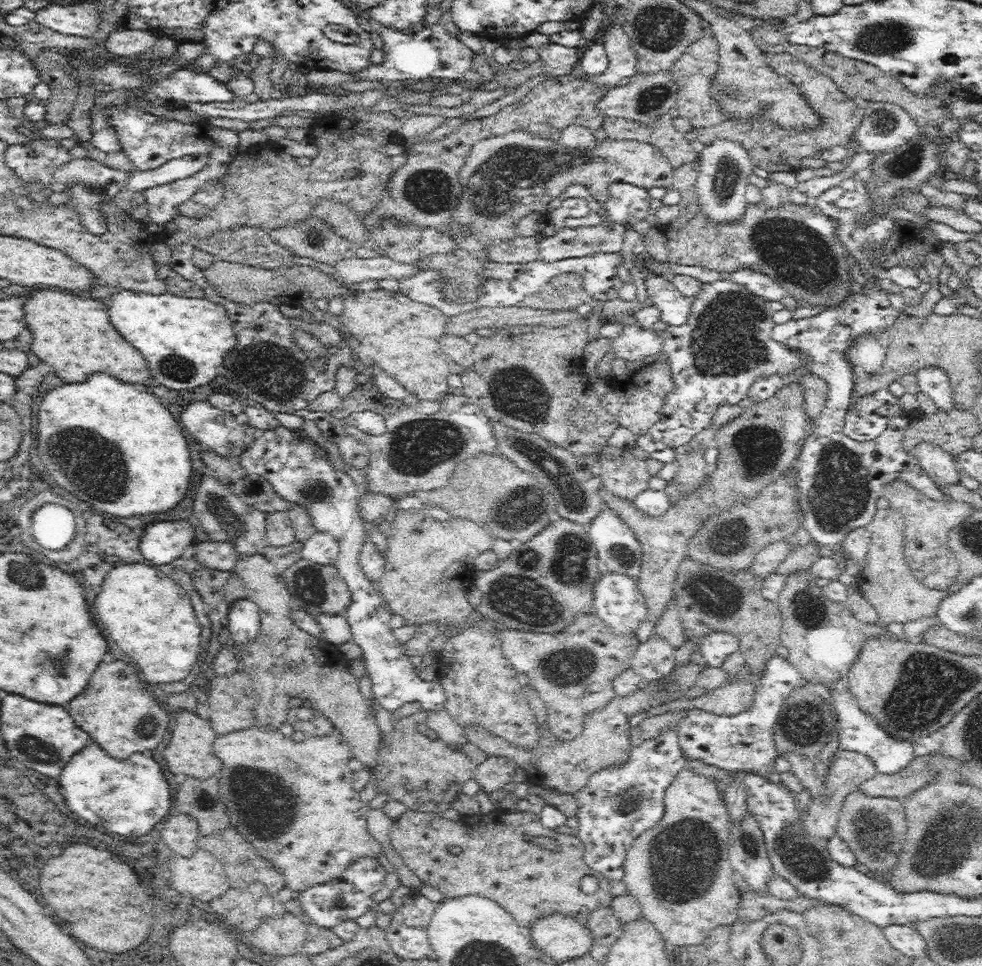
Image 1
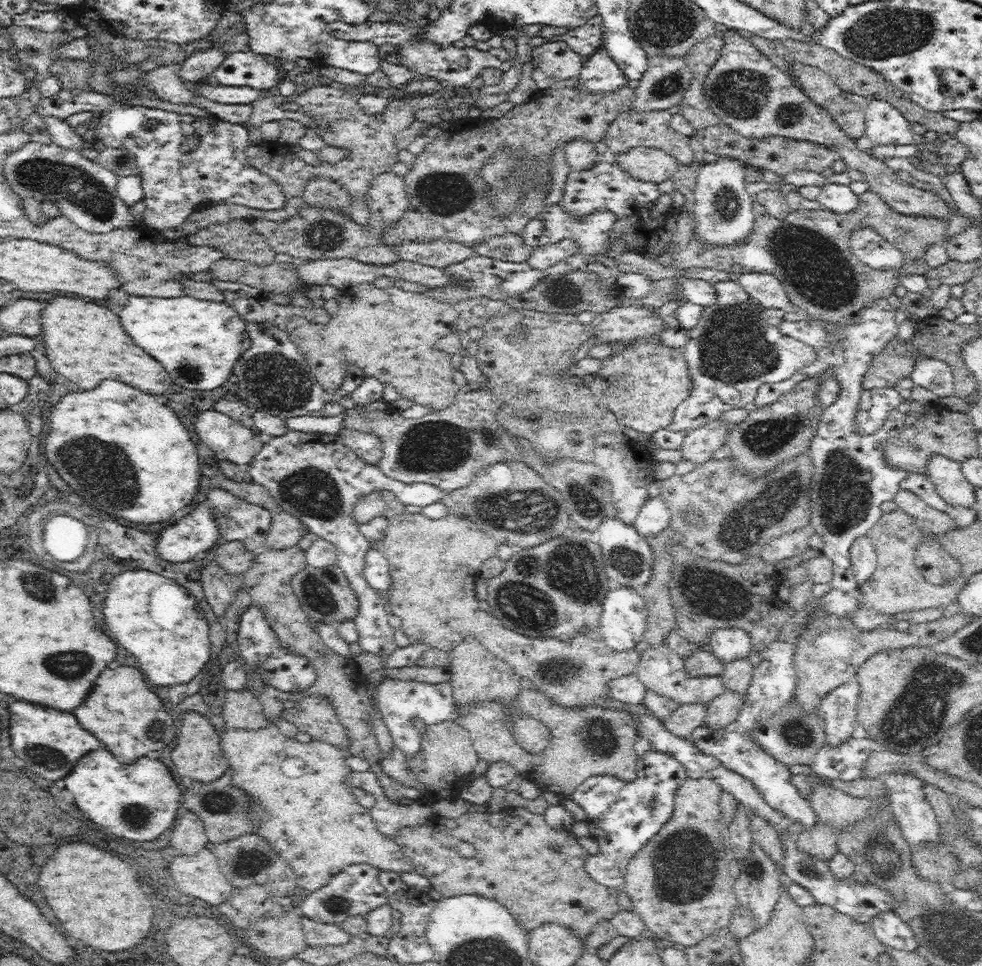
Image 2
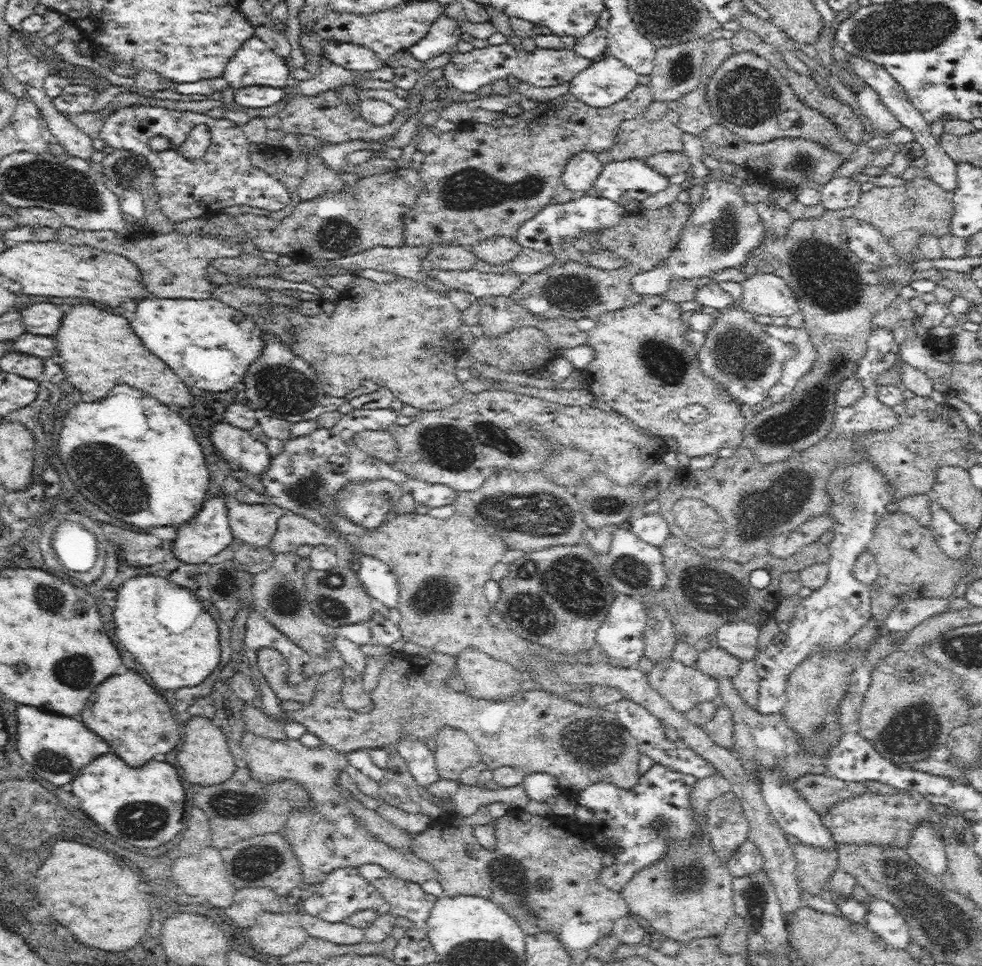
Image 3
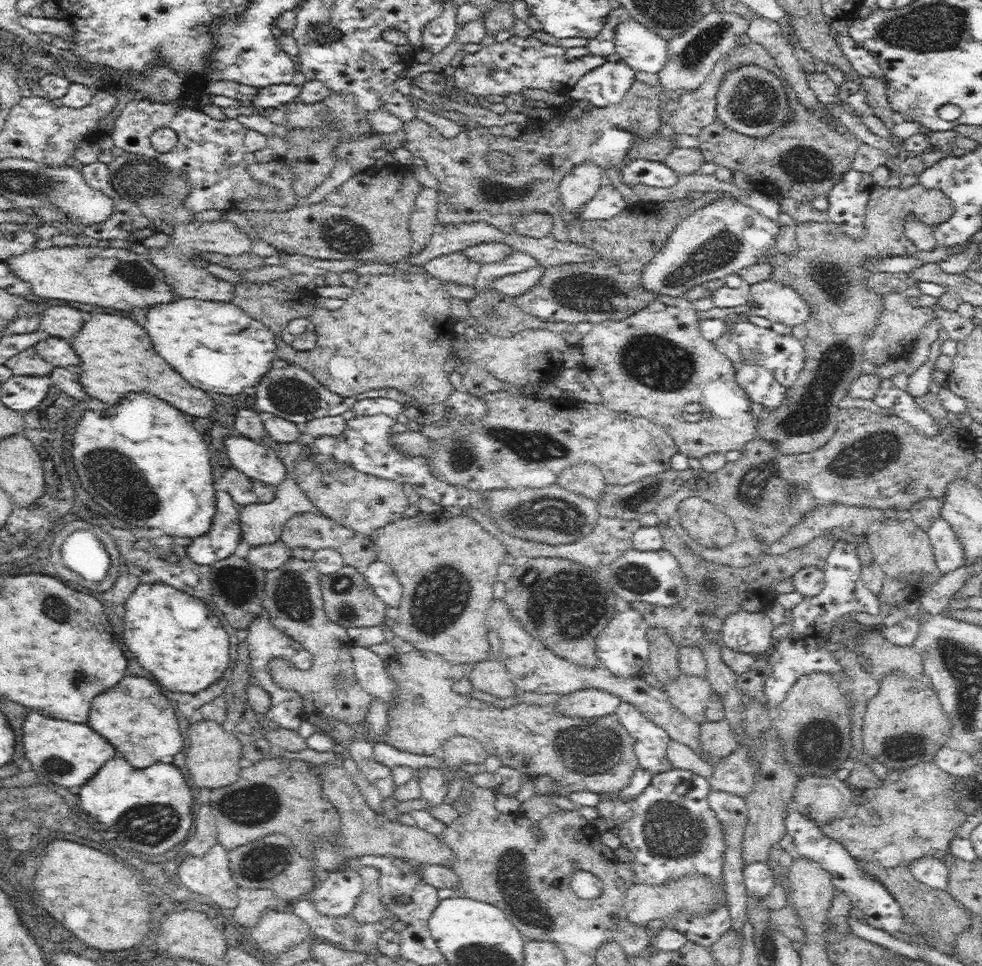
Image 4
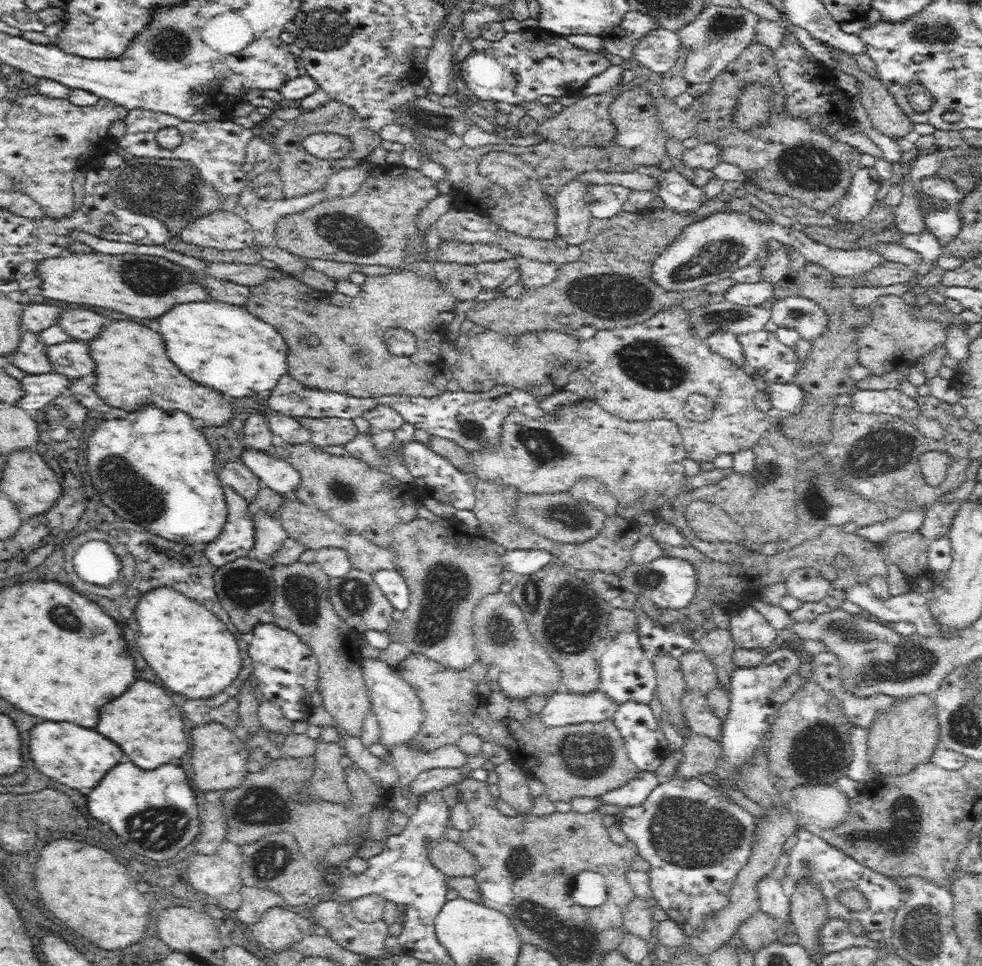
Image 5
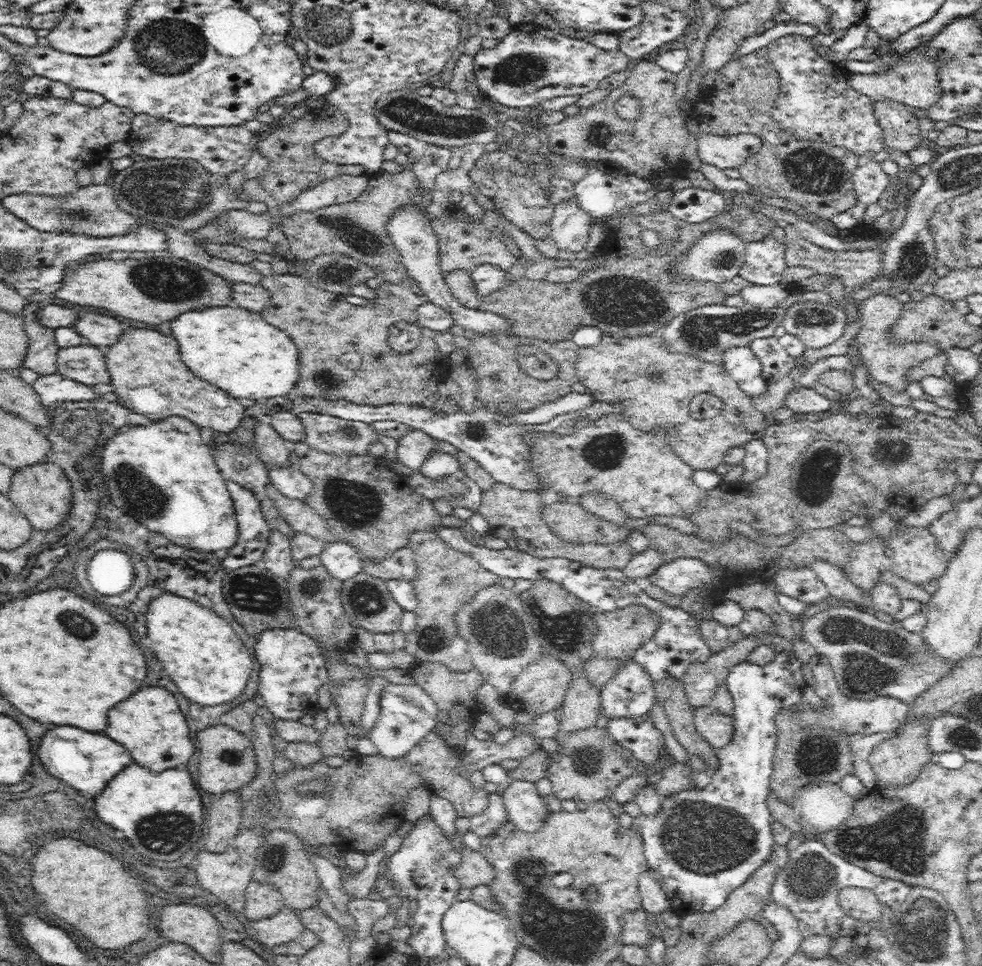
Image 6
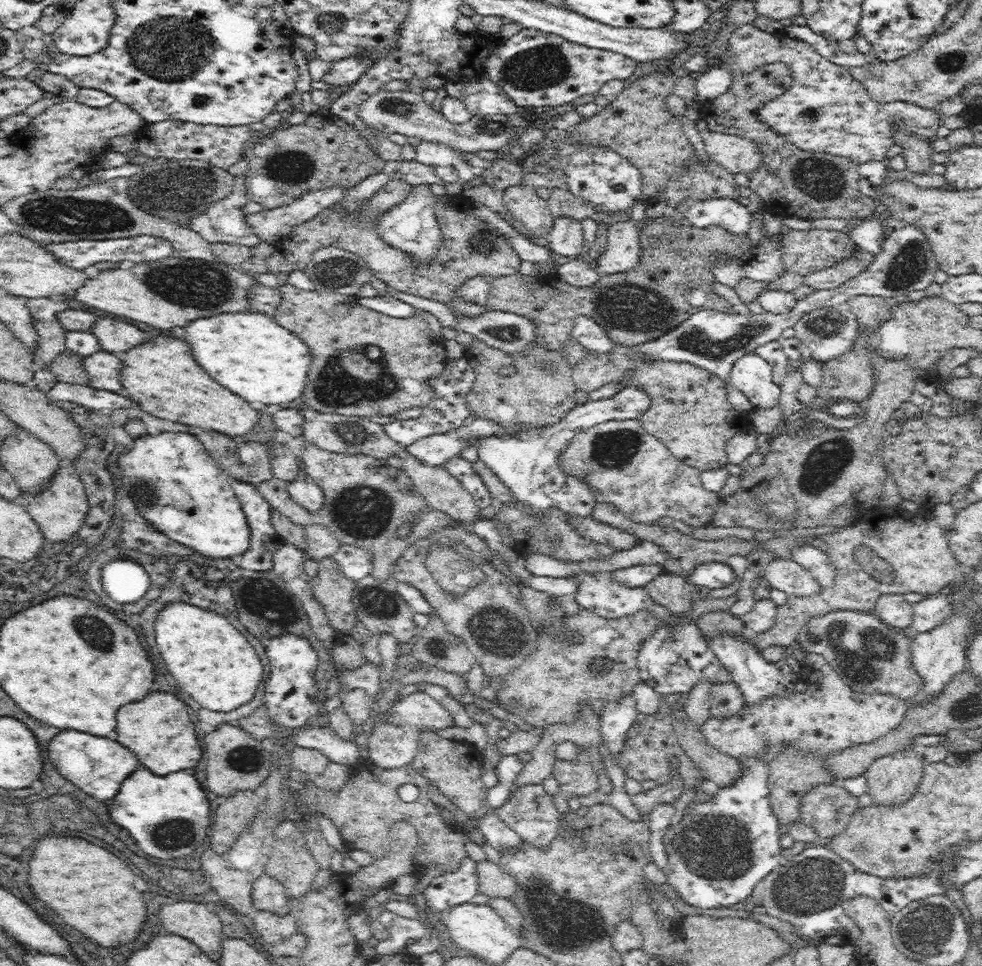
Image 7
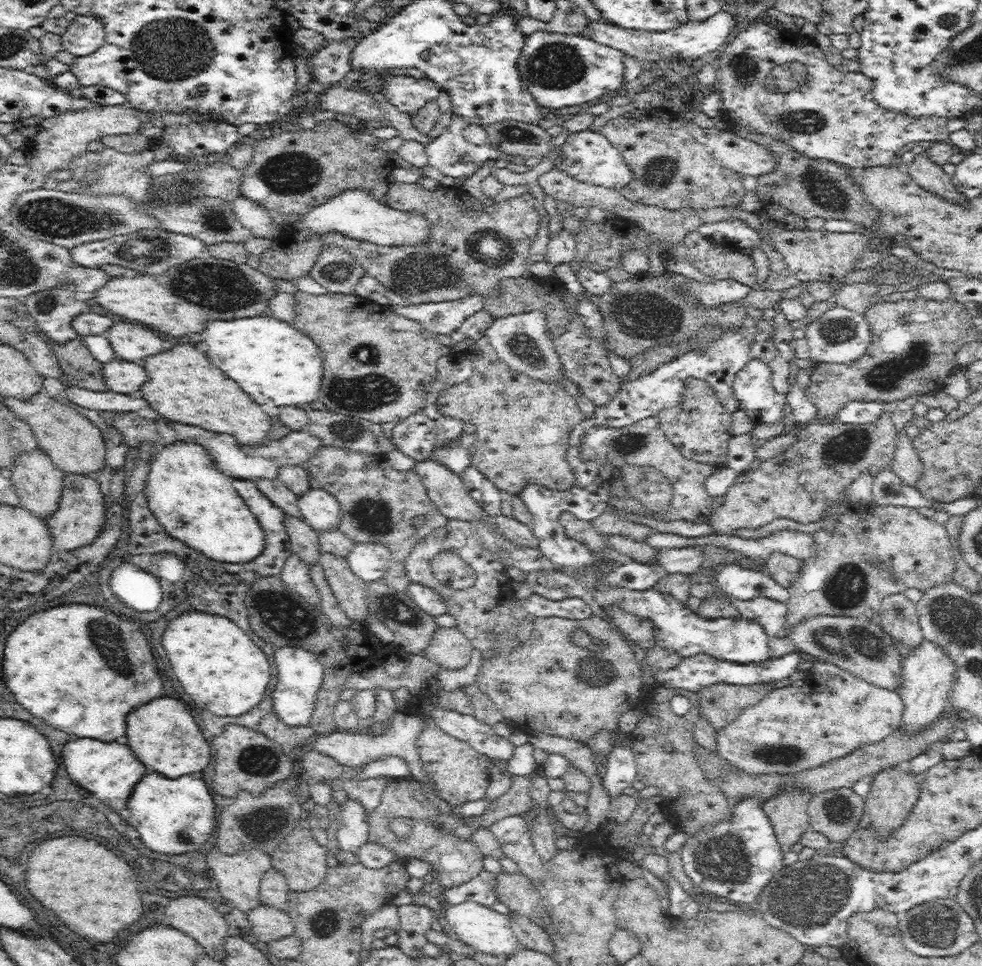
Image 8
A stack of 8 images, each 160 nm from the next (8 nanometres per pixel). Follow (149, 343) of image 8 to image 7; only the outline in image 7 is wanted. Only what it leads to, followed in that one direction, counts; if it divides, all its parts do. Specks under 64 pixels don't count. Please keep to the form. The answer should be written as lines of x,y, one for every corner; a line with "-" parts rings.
95,318
88,331
98,340
102,350
119,355
126,348
138,344
138,340
144,340
146,334
138,330
136,325
114,318

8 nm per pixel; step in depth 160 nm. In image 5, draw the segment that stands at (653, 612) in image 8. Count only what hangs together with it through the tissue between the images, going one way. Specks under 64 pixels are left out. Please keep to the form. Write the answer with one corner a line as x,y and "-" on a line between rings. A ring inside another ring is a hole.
780,647
763,657
760,664
753,667
737,667
734,671
729,697
729,714
722,722
720,735
722,745
727,748
726,766
740,763
753,752
761,740
760,737
770,733
772,722
780,707
803,682
800,677
794,677
787,685
782,685
782,680
788,678
790,672
794,672
796,664
798,657
794,648
-
676,774
660,780
650,795
640,804
625,806
614,815
627,842
648,863
648,884
662,912
676,923
687,940
704,932
706,923
730,904
730,893
738,870
745,866
750,854
754,821
752,815
736,803
726,803
719,794
700,780
700,776

